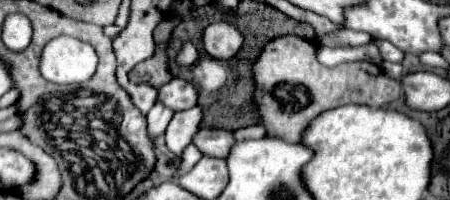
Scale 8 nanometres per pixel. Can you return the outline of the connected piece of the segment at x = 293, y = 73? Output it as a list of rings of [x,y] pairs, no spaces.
[[[285,35],[265,45],[259,59],[253,63],[255,73],[255,103],[261,115],[261,123],[269,135],[285,141],[299,143],[307,125],[323,111],[335,109],[347,103],[359,103],[369,107],[383,107],[401,95],[399,81],[385,75],[377,65],[357,63],[341,67],[323,67],[315,57],[315,43],[297,35]]]

